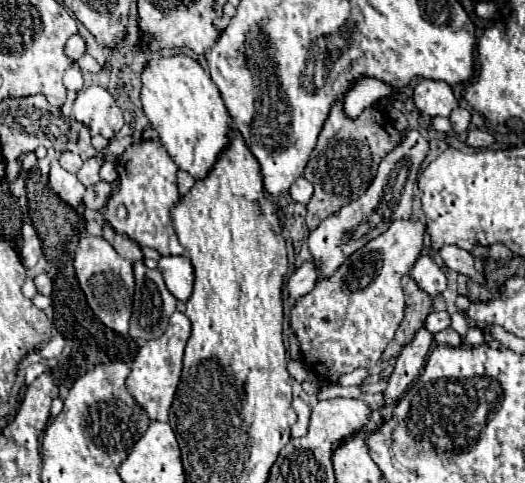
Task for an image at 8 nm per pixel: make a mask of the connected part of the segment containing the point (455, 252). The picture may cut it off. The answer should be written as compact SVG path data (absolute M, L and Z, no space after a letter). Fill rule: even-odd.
M444 245L440 249L440 257L444 259L446 267L450 267L450 269L466 275L466 277L471 277L479 284L485 283L484 276L475 268L474 257L468 251L464 251L464 249L456 247L456 245Z

